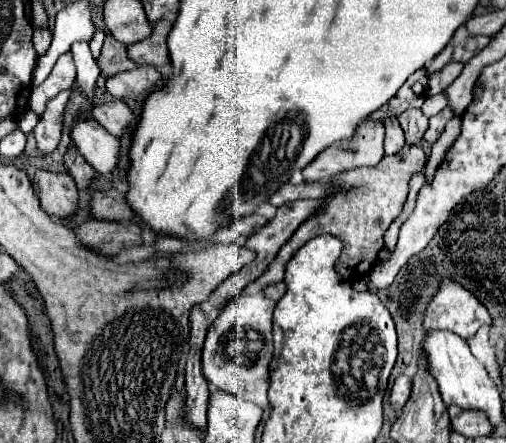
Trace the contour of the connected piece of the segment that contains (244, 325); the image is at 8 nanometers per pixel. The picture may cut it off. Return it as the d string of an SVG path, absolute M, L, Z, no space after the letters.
M245 295L231 299L227 307L219 313L213 325L207 331L203 345L203 375L217 389L223 389L233 395L243 395L247 401L257 403L259 407L269 407L267 401L267 367L273 357L273 335L271 335L271 317L275 301L265 295Z

